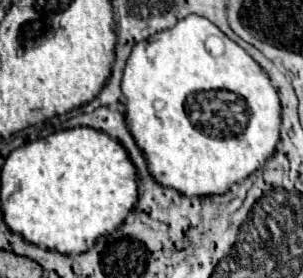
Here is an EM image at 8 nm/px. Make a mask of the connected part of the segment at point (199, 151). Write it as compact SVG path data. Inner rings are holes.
M187 16L173 28L157 34L155 40L139 42L127 60L121 90L127 98L127 126L143 154L147 154L153 178L185 196L225 194L231 184L243 182L259 170L279 142L281 102L269 76L241 46L203 16ZM209 36L223 40L221 56L213 56L207 50L205 42Z

